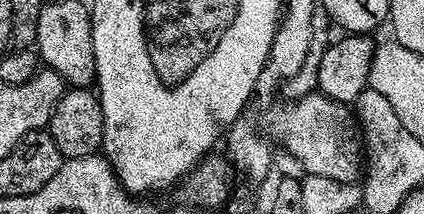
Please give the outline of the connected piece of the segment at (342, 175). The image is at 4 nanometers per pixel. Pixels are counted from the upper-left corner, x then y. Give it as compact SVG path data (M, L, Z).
M319 91L285 102L269 111L267 136L298 159L308 175L338 179L338 183L355 182L362 173L362 134L353 110Z

